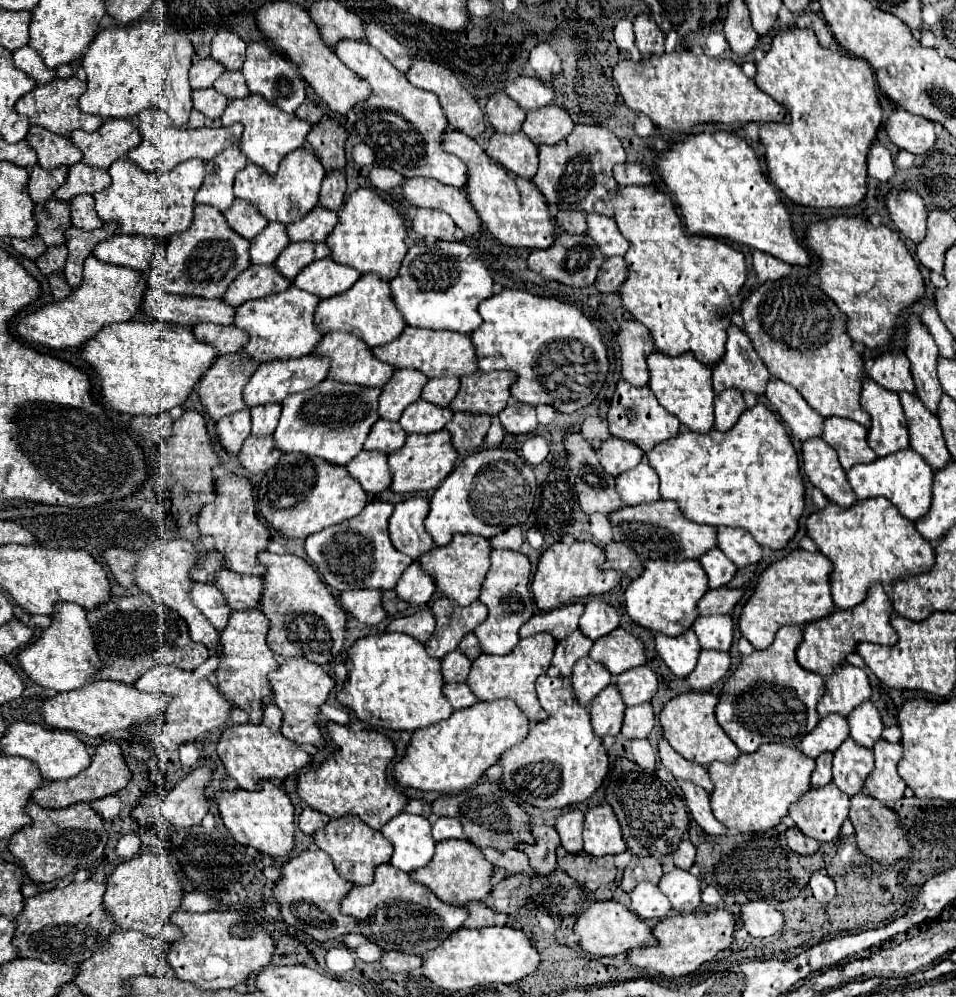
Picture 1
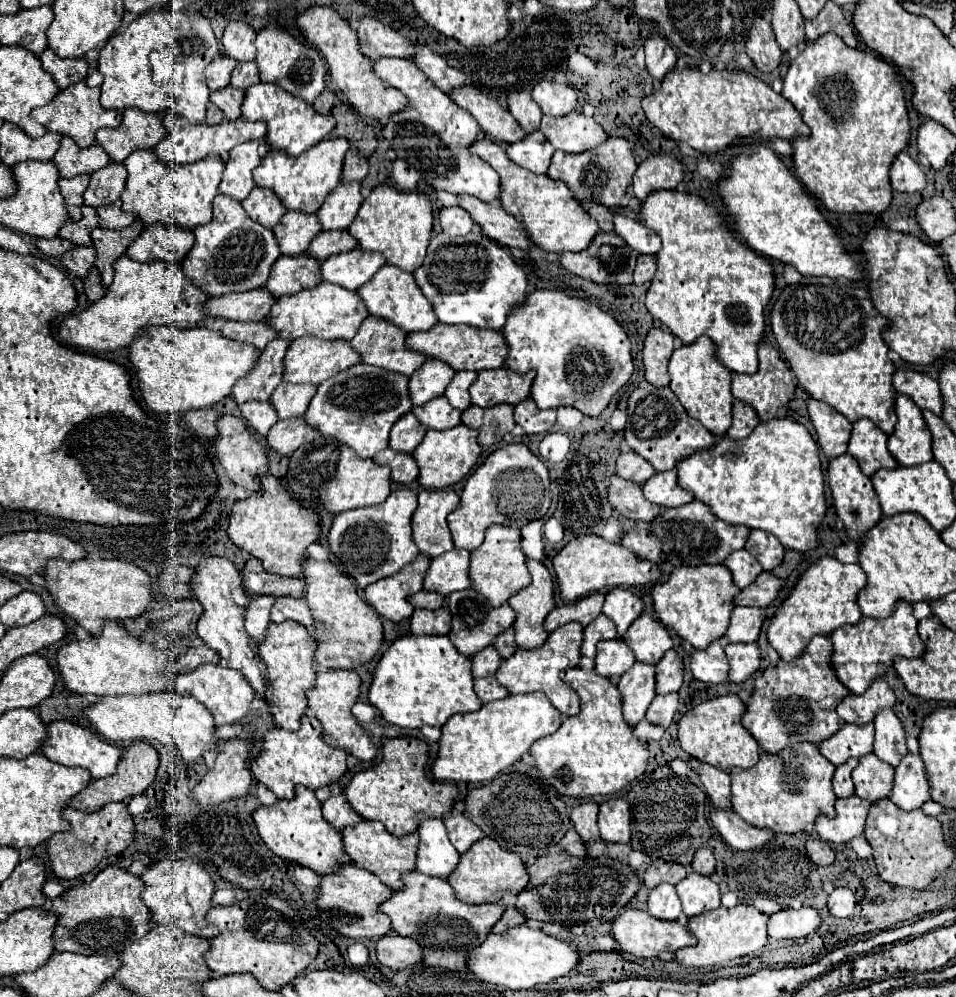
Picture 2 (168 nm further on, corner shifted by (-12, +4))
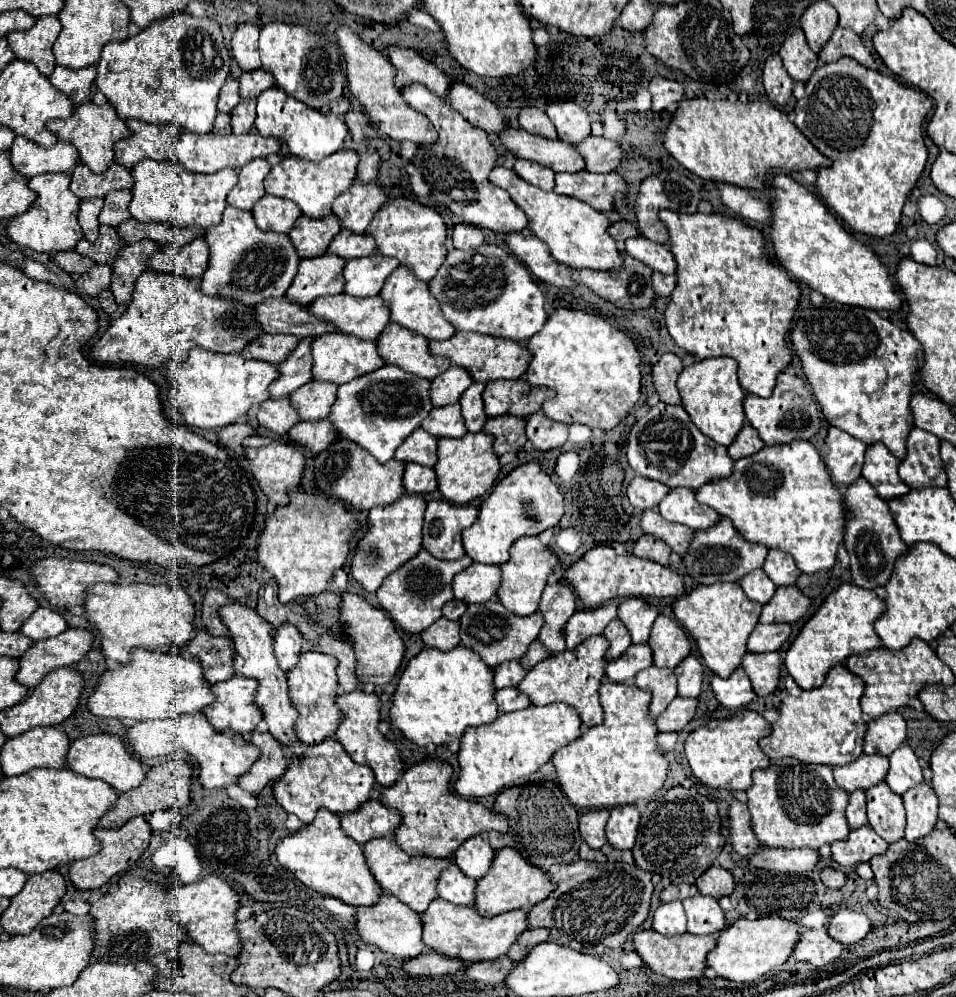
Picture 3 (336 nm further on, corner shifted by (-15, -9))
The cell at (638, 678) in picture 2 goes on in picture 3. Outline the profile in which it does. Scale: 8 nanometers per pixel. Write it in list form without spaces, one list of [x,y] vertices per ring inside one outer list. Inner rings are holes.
[[[656,666],[644,668],[644,672],[640,672],[634,682],[638,688],[652,690],[650,714],[654,718],[658,718],[664,712],[664,708],[668,708],[668,704],[678,696],[676,674],[674,670],[668,668],[656,668]]]

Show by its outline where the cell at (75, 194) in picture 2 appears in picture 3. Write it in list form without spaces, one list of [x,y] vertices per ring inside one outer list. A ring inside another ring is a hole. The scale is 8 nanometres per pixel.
[[[92,198],[92,200],[82,200],[80,202],[80,226],[84,232],[84,238],[88,242],[94,242],[98,238],[98,214],[102,210],[102,200],[100,198]]]

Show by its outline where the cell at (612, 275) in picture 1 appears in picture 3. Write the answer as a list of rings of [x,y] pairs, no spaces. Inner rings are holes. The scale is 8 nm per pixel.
[[[654,272],[652,274],[652,288],[658,292],[658,296],[670,296],[672,290],[676,288],[676,278],[660,274],[660,272]]]

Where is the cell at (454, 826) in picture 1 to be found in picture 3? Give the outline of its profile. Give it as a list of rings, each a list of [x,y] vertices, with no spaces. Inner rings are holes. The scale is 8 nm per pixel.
[[[474,836],[474,838],[468,838],[456,850],[454,856],[456,856],[456,864],[464,876],[480,880],[480,878],[484,878],[484,874],[488,874],[494,854],[496,852],[490,848],[490,844],[484,836]]]

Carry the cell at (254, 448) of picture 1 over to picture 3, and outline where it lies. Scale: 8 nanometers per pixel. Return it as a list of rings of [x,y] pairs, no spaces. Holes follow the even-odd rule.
[[[328,420],[298,422],[288,432],[288,436],[290,436],[290,440],[294,440],[294,444],[298,444],[300,448],[310,450],[312,454],[324,452],[338,438],[332,422],[328,422]]]

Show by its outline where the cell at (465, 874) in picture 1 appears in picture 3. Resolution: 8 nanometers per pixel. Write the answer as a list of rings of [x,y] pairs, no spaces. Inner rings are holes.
[[[502,848],[494,856],[494,864],[490,872],[482,880],[478,880],[474,908],[480,910],[482,916],[498,916],[498,914],[518,910],[518,908],[528,912],[532,910],[532,906],[548,898],[548,894],[552,894],[554,888],[556,884],[550,882],[550,876],[542,872],[540,868],[528,864],[516,848]]]

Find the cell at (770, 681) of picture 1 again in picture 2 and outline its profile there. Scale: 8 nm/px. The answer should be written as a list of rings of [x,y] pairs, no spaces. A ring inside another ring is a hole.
[[[825,635],[813,637],[809,645],[805,647],[805,653],[793,661],[779,661],[775,667],[767,667],[763,671],[765,685],[755,687],[751,699],[745,705],[745,713],[741,715],[741,725],[755,737],[759,747],[767,753],[781,753],[785,747],[795,745],[795,743],[819,743],[827,737],[831,737],[839,729],[839,715],[835,713],[835,705],[849,695],[849,689],[839,683],[835,673],[829,667],[829,655],[831,655],[831,641]]]

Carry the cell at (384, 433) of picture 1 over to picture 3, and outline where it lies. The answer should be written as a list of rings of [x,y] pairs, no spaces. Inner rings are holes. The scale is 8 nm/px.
[[[418,428],[396,450],[396,460],[418,462],[422,466],[432,468],[436,464],[436,446],[438,446],[438,438],[428,434],[424,428]]]

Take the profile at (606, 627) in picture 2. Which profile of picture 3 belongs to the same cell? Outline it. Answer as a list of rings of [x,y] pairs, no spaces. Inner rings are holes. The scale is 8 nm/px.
[[[612,620],[612,622],[606,626],[604,636],[606,636],[606,640],[610,642],[606,660],[616,660],[616,658],[620,658],[620,656],[628,650],[628,646],[632,644],[632,638],[630,638],[630,634],[628,634],[628,628],[626,628],[620,620]]]

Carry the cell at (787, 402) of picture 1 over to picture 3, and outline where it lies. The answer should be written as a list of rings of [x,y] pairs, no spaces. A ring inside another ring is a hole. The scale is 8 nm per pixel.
[[[830,426],[828,430],[826,444],[830,446],[826,466],[832,474],[832,480],[844,486],[856,482],[856,478],[862,476],[862,464],[868,446],[834,426]]]

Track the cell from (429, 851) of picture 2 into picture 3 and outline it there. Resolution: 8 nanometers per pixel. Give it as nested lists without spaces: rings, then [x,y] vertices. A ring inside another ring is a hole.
[[[450,856],[452,864],[448,866],[448,870],[442,872],[440,880],[438,880],[438,894],[440,898],[456,904],[456,906],[472,906],[476,902],[476,880],[464,876],[456,862],[454,856]]]

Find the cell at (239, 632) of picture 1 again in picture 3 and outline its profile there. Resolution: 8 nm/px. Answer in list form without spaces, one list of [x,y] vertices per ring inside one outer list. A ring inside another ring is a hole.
[[[310,650],[310,652],[302,654],[300,666],[288,672],[290,698],[292,698],[292,704],[296,706],[296,710],[300,712],[300,716],[296,720],[296,734],[306,746],[320,744],[320,742],[324,742],[324,738],[334,736],[336,728],[342,722],[340,708],[336,706],[336,696],[338,696],[338,692],[336,692],[336,686],[338,686],[336,668],[338,668],[336,658]]]

